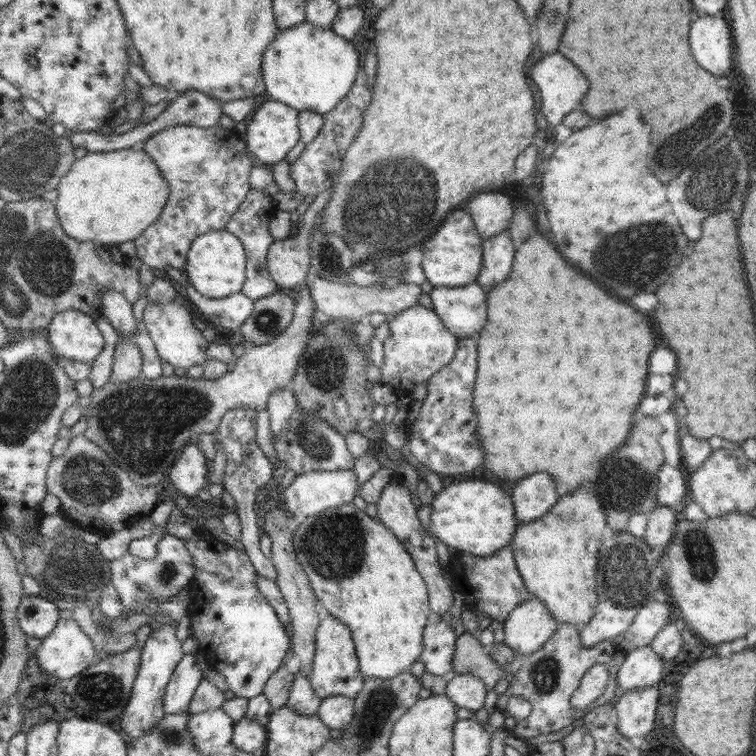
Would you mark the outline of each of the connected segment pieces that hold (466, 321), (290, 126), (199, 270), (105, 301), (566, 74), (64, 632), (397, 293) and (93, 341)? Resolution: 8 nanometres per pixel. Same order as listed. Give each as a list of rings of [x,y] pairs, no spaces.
[[[474,282],[466,286],[437,286],[429,296],[434,312],[457,337],[476,337],[486,324],[487,292]]]
[[[268,99],[258,110],[254,110],[254,117],[246,125],[246,145],[251,155],[260,160],[264,166],[270,167],[286,159],[286,156],[300,141],[299,112],[290,106]]]
[[[226,229],[211,230],[192,241],[185,270],[196,291],[214,299],[221,299],[242,290],[246,280],[246,249],[236,235]]]
[[[116,290],[105,291],[102,295],[100,313],[116,329],[120,338],[136,336],[133,305]]]
[[[552,54],[552,56],[544,56],[534,68],[532,68],[532,78],[536,82],[536,86],[540,88],[542,94],[542,112],[546,116],[546,120],[556,126],[564,120],[566,114],[570,114],[572,110],[576,110],[580,106],[580,100],[586,96],[586,92],[590,90],[590,84],[586,80],[586,76],[562,54]]]
[[[59,618],[52,633],[35,650],[38,665],[46,675],[70,680],[82,670],[96,664],[101,655],[76,620]]]
[[[311,271],[308,277],[307,286],[308,290],[310,290],[310,298],[316,304],[316,309],[324,312],[332,321],[348,317],[352,322],[359,322],[362,320],[362,317],[370,316],[373,312],[382,312],[391,317],[400,314],[402,310],[419,304],[418,298],[422,294],[422,288],[419,284],[402,282],[396,284],[393,288],[378,284],[365,287],[354,283],[332,282],[324,279],[324,277],[320,277],[318,273],[313,271]]]
[[[70,309],[56,313],[44,333],[48,341],[50,341],[51,352],[59,358],[88,362],[90,364],[104,348],[104,338],[98,327],[96,327],[95,320],[80,312],[80,310]]]

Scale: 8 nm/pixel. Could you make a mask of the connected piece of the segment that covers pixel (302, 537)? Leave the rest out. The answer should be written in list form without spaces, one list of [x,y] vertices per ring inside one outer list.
[[[352,502],[324,510],[324,512],[320,512],[320,514],[315,514],[314,516],[301,518],[300,523],[294,528],[292,545],[298,563],[301,565],[304,573],[307,574],[307,578],[311,583],[311,588],[315,593],[319,608],[326,608],[330,616],[338,618],[352,632],[352,640],[356,647],[356,656],[358,657],[358,665],[360,665],[362,674],[365,674],[366,677],[384,679],[408,671],[412,664],[418,660],[420,654],[422,654],[423,631],[434,617],[431,615],[429,607],[426,582],[424,582],[421,574],[417,572],[412,555],[404,549],[404,546],[396,538],[396,535],[388,527],[384,526],[384,523],[380,519],[370,517],[365,509],[357,508]]]

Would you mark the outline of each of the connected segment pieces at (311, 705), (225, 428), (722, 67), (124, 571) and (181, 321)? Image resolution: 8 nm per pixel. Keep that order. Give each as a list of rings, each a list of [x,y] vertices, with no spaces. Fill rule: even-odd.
[[[294,668],[294,682],[286,706],[296,714],[312,716],[317,714],[320,704],[321,699],[314,693],[308,677]]]
[[[242,408],[228,410],[221,418],[220,426],[215,432],[214,446],[216,450],[222,450],[226,456],[226,467],[224,470],[224,488],[226,492],[232,495],[235,500],[234,508],[241,522],[241,537],[248,558],[255,569],[255,572],[261,574],[265,578],[275,582],[276,573],[270,560],[262,554],[259,549],[261,528],[257,525],[256,512],[256,490],[261,486],[269,486],[271,484],[272,473],[274,467],[270,463],[270,459],[264,455],[264,451],[260,449],[260,445],[256,443],[256,427],[257,416],[256,409]]]
[[[704,16],[690,26],[690,46],[696,62],[720,76],[734,64],[731,26],[722,16]]]
[[[164,535],[162,540],[156,544],[156,559],[145,560],[130,553],[126,553],[118,560],[110,564],[112,573],[111,585],[120,596],[120,601],[124,606],[122,617],[128,618],[137,613],[139,604],[143,603],[150,609],[159,609],[159,605],[168,598],[178,595],[181,589],[186,589],[196,577],[196,568],[192,561],[192,555],[186,548],[186,541],[176,537],[176,535]],[[151,599],[157,601],[157,606],[153,605]]]
[[[166,301],[159,304],[149,304],[143,312],[144,324],[148,334],[157,349],[160,359],[169,363],[178,372],[186,372],[194,366],[203,366],[207,362],[206,350],[209,342],[202,331],[192,323],[190,308],[174,301]]]

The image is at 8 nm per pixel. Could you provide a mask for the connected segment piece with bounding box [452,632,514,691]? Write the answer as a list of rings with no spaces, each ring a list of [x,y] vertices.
[[[465,632],[456,640],[456,652],[452,660],[453,671],[460,674],[472,674],[480,678],[487,690],[494,690],[500,680],[512,682],[514,675],[502,669],[480,643],[480,638]]]

